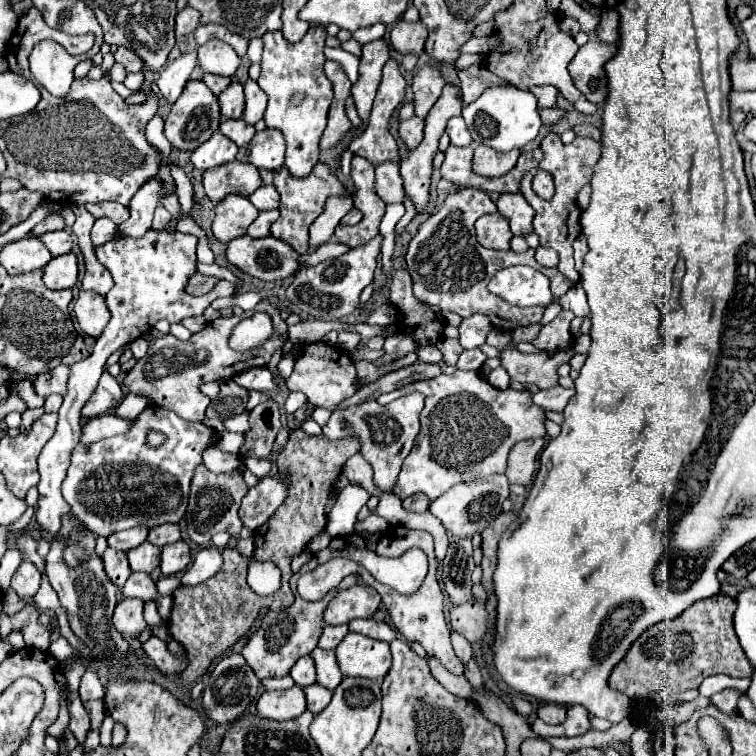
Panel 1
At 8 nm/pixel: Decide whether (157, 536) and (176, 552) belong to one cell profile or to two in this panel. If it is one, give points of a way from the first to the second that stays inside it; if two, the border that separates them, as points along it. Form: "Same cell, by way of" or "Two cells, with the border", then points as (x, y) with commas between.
Two cells, with the border (161, 548), (164, 547), (164, 545), (176, 543), (176, 541), (179, 541), (181, 539)

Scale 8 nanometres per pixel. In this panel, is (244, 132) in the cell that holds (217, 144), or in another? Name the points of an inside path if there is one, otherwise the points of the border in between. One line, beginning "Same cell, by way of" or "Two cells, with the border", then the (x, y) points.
Two cells, with the border (219, 130), (224, 135), (226, 135), (228, 139), (231, 139), (237, 145), (238, 148)

